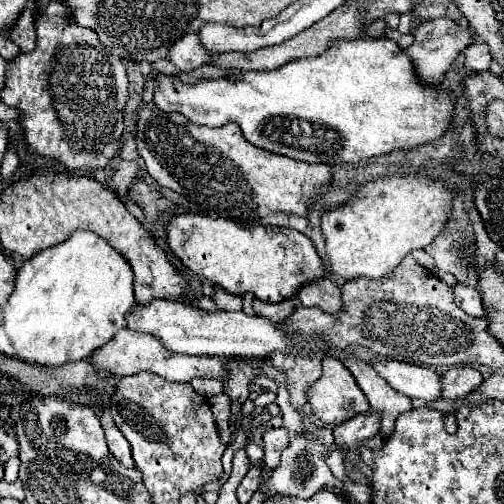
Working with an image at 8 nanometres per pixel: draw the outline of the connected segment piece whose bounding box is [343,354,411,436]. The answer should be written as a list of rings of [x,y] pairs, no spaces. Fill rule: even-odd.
[[[357,356],[343,358],[343,364],[351,370],[355,382],[367,396],[371,408],[381,414],[381,436],[389,436],[395,428],[397,416],[411,410],[411,400],[399,392],[395,392],[371,364],[357,360]]]

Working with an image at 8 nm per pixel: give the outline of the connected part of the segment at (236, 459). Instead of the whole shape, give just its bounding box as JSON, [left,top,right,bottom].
[231,448,249,482]

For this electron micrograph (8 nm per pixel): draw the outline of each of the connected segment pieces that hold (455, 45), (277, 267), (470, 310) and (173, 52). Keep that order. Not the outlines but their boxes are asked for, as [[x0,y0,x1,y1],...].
[[405,18,475,84],[167,214,329,302],[453,284,485,318],[167,34,211,72]]

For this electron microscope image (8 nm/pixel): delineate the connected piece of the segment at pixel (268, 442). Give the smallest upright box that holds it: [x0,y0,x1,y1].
[263,426,289,468]

